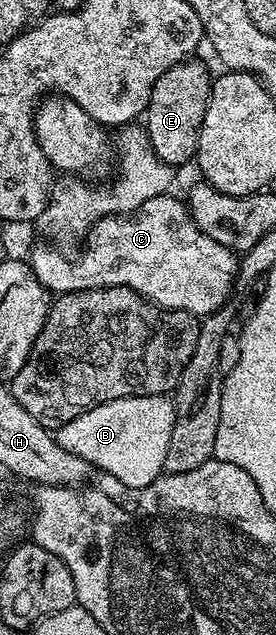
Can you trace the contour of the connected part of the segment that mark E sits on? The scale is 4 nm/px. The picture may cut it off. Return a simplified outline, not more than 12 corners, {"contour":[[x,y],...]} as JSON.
{"contour":[[191,57],[168,69],[144,112],[156,157],[197,156],[212,74]]}

